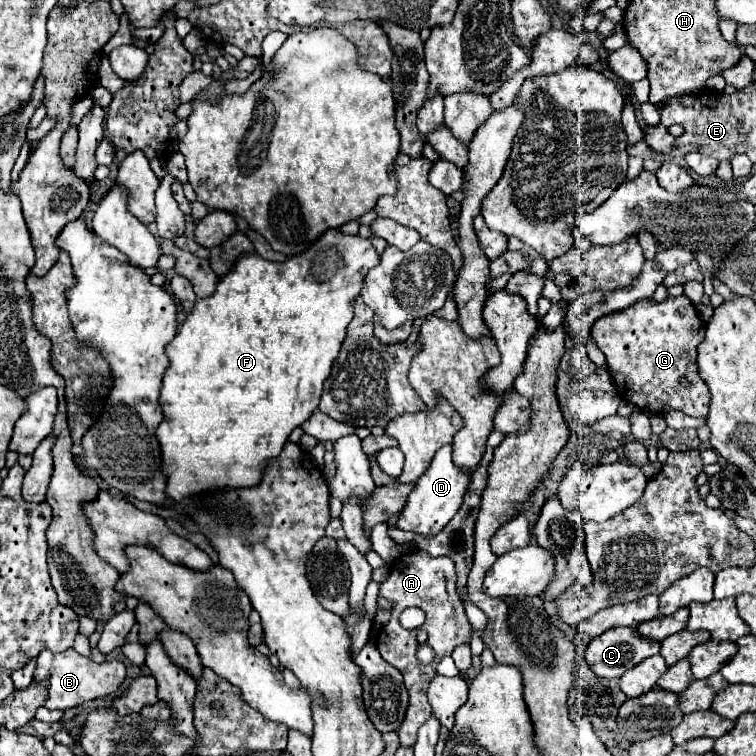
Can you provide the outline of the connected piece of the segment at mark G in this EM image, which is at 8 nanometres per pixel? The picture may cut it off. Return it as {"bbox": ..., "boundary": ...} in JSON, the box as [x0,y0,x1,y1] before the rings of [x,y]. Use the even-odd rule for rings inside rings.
{"bbox":[591,296,709,418],"boundary":[[[687,296],[667,298],[663,302],[641,300],[621,312],[599,318],[591,328],[597,348],[607,358],[615,386],[627,402],[651,414],[681,410],[693,418],[707,418],[709,410],[709,390],[697,376],[695,366],[697,346],[703,342],[703,334],[705,322]],[[683,378],[689,380],[689,386],[681,384]]]}

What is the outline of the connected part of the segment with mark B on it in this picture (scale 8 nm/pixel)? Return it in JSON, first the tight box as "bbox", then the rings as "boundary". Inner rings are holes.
{"bbox":[33,650,125,710],"boundary":[[[43,650],[37,658],[37,668],[35,668],[33,680],[37,680],[37,682],[49,680],[49,698],[45,702],[45,708],[67,710],[67,708],[73,708],[73,706],[81,706],[87,700],[105,698],[109,694],[115,694],[125,680],[125,664],[121,660],[97,664],[91,658],[77,654],[75,650],[65,650],[65,652],[59,652],[59,654]]]}

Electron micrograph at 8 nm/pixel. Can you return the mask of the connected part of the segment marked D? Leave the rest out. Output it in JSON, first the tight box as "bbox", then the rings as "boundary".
{"bbox":[397,446,469,536],"boundary":[[[443,446],[429,470],[419,478],[419,482],[415,484],[413,492],[409,494],[409,500],[397,520],[397,528],[401,530],[409,530],[409,532],[417,532],[421,536],[435,536],[439,534],[447,522],[457,514],[461,502],[463,502],[463,494],[467,490],[467,484],[469,484],[469,474],[461,472],[455,464],[453,464],[453,458],[451,458],[451,446]]]}

